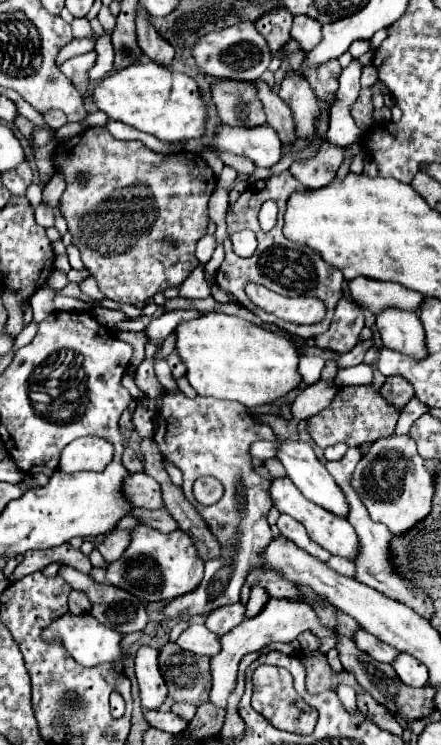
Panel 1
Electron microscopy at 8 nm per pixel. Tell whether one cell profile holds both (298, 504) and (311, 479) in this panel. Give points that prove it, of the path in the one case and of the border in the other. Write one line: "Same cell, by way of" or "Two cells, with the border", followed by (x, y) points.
Two cells, with the border (287, 476), (306, 499), (323, 507), (326, 511), (331, 511), (334, 515), (348, 518)

